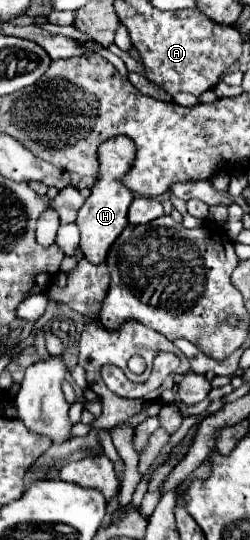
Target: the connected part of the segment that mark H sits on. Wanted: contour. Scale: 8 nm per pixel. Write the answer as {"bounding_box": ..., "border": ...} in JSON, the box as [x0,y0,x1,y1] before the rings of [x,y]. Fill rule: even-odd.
{"bounding_box":[78,136,136,264],"border":[[[118,136],[112,140],[106,140],[100,148],[98,148],[98,160],[100,160],[100,176],[96,180],[96,186],[92,188],[90,198],[84,202],[84,206],[78,212],[78,228],[80,228],[80,248],[86,256],[88,262],[92,264],[102,264],[106,260],[106,254],[110,250],[110,246],[114,244],[114,238],[118,238],[118,234],[122,234],[122,230],[128,226],[128,218],[126,218],[126,210],[130,206],[130,202],[134,200],[134,194],[120,184],[120,180],[124,178],[124,174],[132,168],[136,156],[136,146],[130,138]]]}

